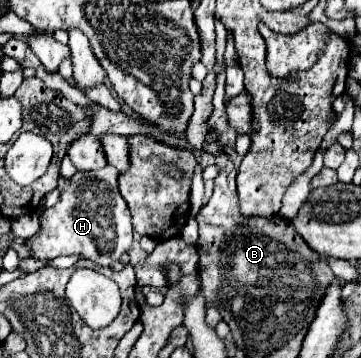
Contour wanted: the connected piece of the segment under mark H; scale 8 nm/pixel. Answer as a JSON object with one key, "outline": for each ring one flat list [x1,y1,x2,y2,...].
{"outline":[[111,165,95,173,75,173,71,181,61,177,59,203,41,215,41,233,27,243,33,257,55,259,57,255,81,255,83,259,91,259,101,267,109,267,113,261,119,261,121,253,129,251,131,247,133,229,131,213,119,193,117,177,119,171,111,169]]}

